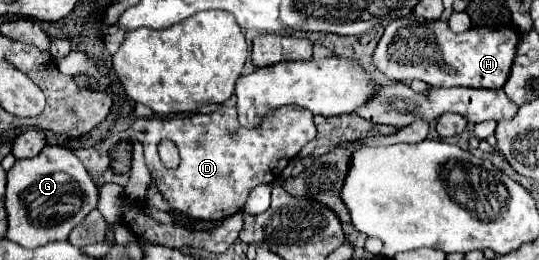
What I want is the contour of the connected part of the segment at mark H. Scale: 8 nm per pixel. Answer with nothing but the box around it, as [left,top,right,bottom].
[373,17,519,89]

